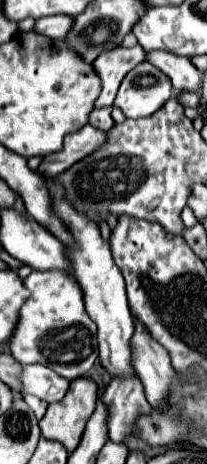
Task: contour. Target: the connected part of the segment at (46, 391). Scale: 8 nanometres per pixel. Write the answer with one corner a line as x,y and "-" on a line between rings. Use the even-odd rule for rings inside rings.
24,365
20,381
24,385
26,395
32,393
48,403
62,401
62,397
70,387
70,381
66,381
64,377
58,377
58,373
54,373
46,365

